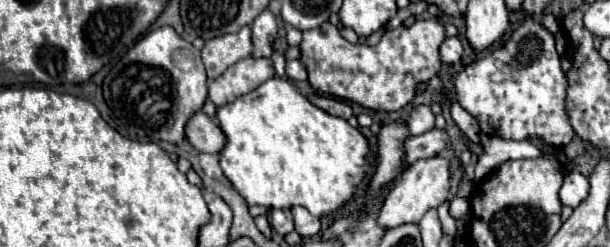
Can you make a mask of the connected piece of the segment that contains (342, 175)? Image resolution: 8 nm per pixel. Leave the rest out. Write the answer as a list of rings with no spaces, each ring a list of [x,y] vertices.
[[[272,77],[254,91],[218,107],[216,119],[226,135],[226,145],[220,151],[220,167],[248,205],[264,205],[266,209],[290,209],[302,205],[312,215],[322,217],[342,207],[368,171],[364,159],[368,155],[368,141],[364,135],[346,119],[328,115],[312,105],[286,77]]]

